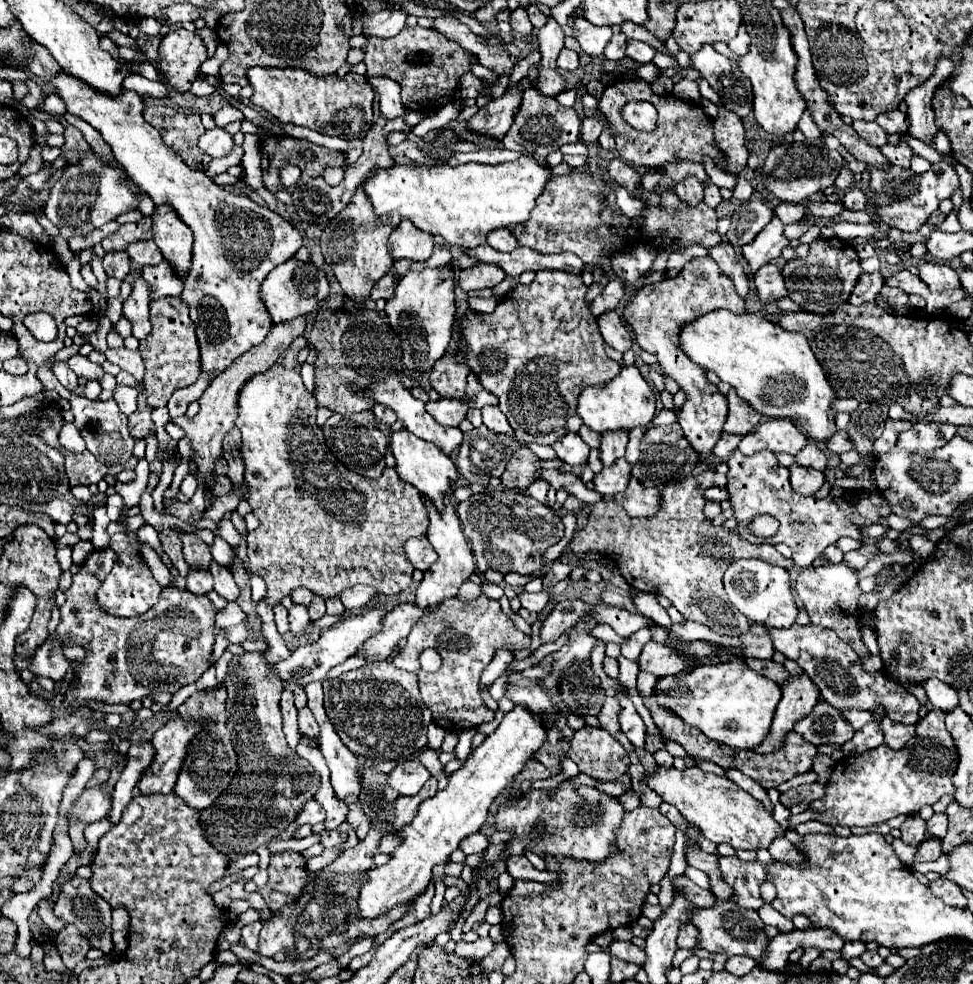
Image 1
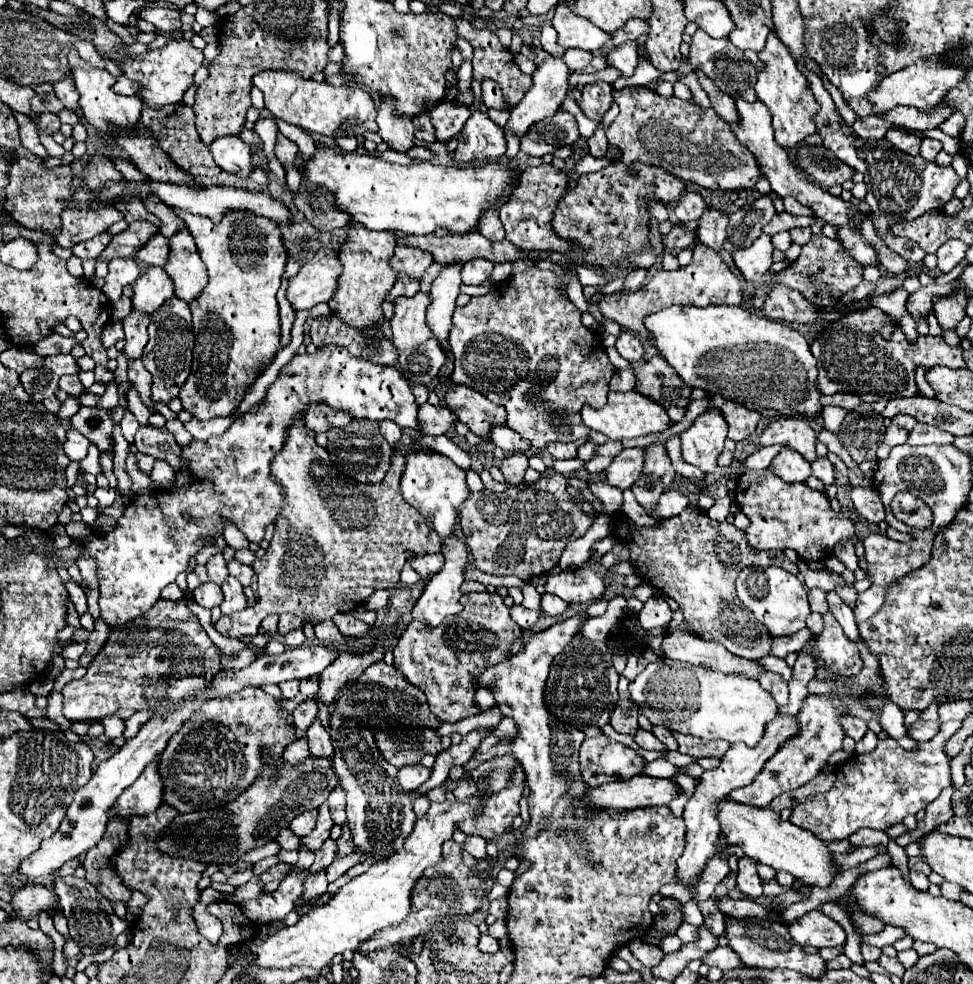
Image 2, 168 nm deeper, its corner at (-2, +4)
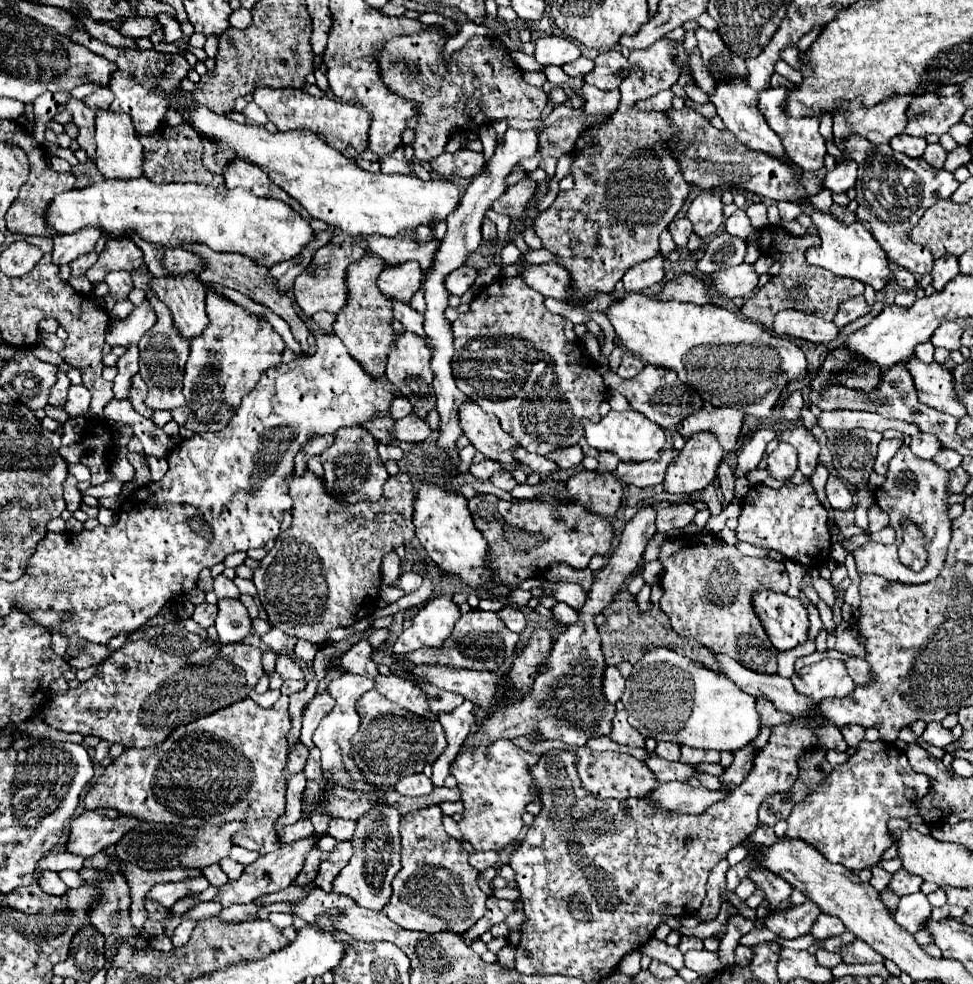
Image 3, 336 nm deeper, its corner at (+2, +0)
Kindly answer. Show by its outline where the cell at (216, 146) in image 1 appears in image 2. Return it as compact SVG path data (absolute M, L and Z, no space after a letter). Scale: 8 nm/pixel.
M219 137L219 141L211 145L211 153L215 163L229 175L247 179L255 171L251 149L239 137Z

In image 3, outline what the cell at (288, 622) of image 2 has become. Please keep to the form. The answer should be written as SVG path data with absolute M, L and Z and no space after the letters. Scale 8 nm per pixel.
M275 627L267 635L263 635L261 639L267 649L273 649L277 653L291 653L297 643L297 637L289 637L281 629L275 629Z

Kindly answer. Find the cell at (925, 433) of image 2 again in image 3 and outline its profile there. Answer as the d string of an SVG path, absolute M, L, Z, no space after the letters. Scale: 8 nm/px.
M917 433L911 437L911 451L921 457L921 459L933 459L941 449L943 445L939 441L935 441L935 437L927 435L927 433Z

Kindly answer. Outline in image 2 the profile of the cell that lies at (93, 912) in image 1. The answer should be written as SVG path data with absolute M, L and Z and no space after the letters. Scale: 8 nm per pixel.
M75 875L57 877L53 881L53 891L59 897L63 915L69 923L69 935L79 945L83 955L93 955L107 947L113 947L117 935L121 935L127 929L127 921L119 919L111 907L111 903L105 897L99 897L99 893L95 893L95 887L91 883L87 883L85 879L79 879Z

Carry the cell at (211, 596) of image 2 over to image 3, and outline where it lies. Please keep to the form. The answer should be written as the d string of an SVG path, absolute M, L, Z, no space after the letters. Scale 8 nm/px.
M201 603L201 605L195 605L195 613L193 613L193 619L201 625L201 627L209 627L215 623L215 615L217 615L217 605L211 605L211 603Z

